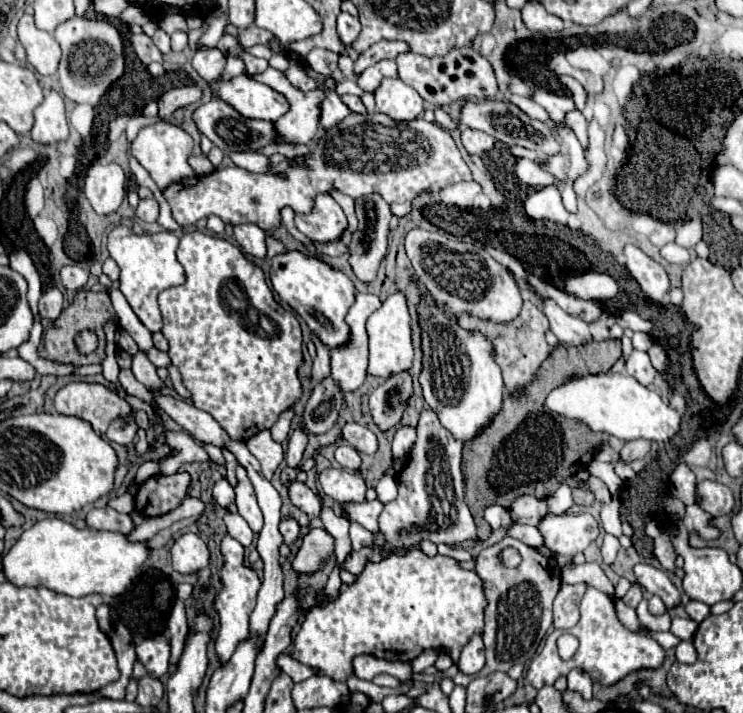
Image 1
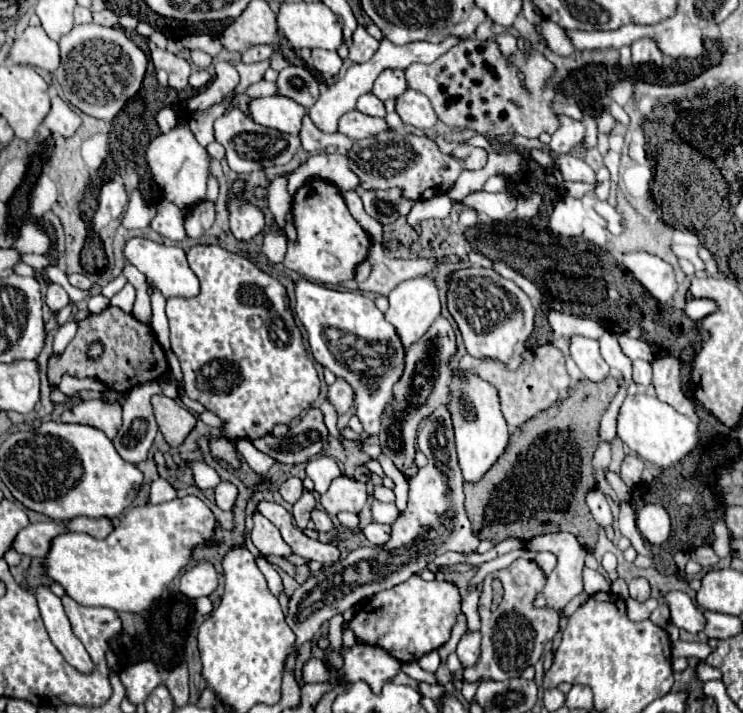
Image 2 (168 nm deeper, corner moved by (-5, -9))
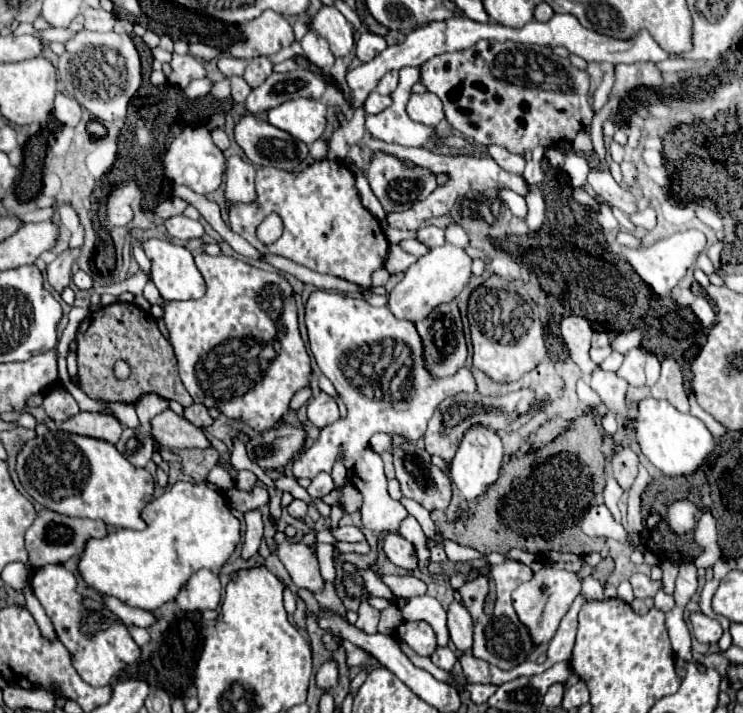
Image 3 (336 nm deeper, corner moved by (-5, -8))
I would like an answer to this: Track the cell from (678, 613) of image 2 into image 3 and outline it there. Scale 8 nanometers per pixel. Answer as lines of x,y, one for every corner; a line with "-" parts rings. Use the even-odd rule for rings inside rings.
693,613
691,615
691,633
695,635
695,639
699,643
711,645
711,643
717,643
721,639
723,627
717,619
711,619
703,613

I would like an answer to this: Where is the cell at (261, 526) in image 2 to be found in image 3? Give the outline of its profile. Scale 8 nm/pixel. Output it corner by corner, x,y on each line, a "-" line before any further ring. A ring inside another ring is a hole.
283,533
275,535
277,555
281,563
287,567
293,583
301,589
307,589
311,593
323,591
323,577
319,573
319,561
317,553
303,543
289,543

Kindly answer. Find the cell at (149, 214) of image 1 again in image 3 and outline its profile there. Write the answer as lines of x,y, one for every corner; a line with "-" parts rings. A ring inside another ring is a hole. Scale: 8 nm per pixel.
177,215
177,217
171,217
169,221
165,221
165,229
169,231
171,237
177,237
181,241
201,239
205,235
203,225
199,221
185,217
185,215

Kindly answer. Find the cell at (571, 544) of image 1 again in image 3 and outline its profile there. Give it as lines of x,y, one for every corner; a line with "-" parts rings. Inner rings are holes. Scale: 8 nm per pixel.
537,569
533,573
531,581
521,583
513,591
517,617
527,627
531,641
533,641
533,649
537,649
539,645
545,645
553,639
553,635
559,627
559,621
565,617
571,603
579,595
579,591
581,591
581,579
573,571
543,571
543,569

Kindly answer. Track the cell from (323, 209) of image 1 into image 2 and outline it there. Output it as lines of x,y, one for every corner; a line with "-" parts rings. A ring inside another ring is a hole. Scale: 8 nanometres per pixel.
311,180
297,190
291,210
297,228
297,244
289,242
283,264
309,280
319,280
323,284
341,284
353,280
353,268
365,260
371,240
349,214
341,192
327,180

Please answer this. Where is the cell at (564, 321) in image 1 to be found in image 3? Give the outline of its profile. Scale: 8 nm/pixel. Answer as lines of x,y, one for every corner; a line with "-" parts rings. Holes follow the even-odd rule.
595,369
595,373
591,375
591,389
601,397
601,401
607,405
607,409
617,415
617,419
621,419
621,421
633,419
633,415
627,407
627,401
625,401
627,381
619,379
615,373

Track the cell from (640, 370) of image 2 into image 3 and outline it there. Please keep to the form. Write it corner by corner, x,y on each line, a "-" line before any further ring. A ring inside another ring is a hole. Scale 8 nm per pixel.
631,349
625,355
627,355
627,359
623,361
623,365
617,371
617,375
623,377
633,387
643,387
645,385
645,373
643,373
645,359
643,359
643,351
641,349

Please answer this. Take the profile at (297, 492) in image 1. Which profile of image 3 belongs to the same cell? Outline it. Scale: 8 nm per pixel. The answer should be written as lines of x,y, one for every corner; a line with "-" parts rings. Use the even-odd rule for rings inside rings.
337,527
335,531
331,531
339,541
347,541
347,543
361,543
365,541
365,535
357,529
357,527

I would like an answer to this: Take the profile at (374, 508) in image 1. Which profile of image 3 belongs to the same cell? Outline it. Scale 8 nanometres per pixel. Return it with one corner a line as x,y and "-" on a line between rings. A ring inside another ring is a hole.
385,535
383,537
383,551
385,555
391,559
391,563
395,563
397,567
405,569
405,571
415,571
417,569
417,555
413,545
401,537
401,535

